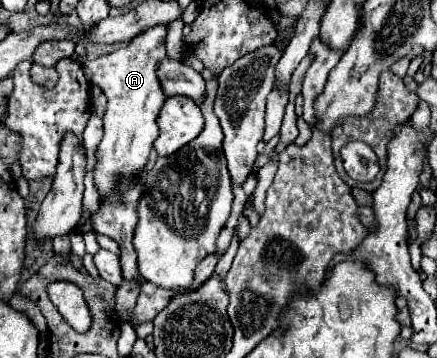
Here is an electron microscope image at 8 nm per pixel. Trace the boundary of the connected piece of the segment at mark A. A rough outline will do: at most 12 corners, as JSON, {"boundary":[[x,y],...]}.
{"boundary":[[167,25],[83,63],[109,99],[95,151],[101,201],[137,177],[167,99]]}

